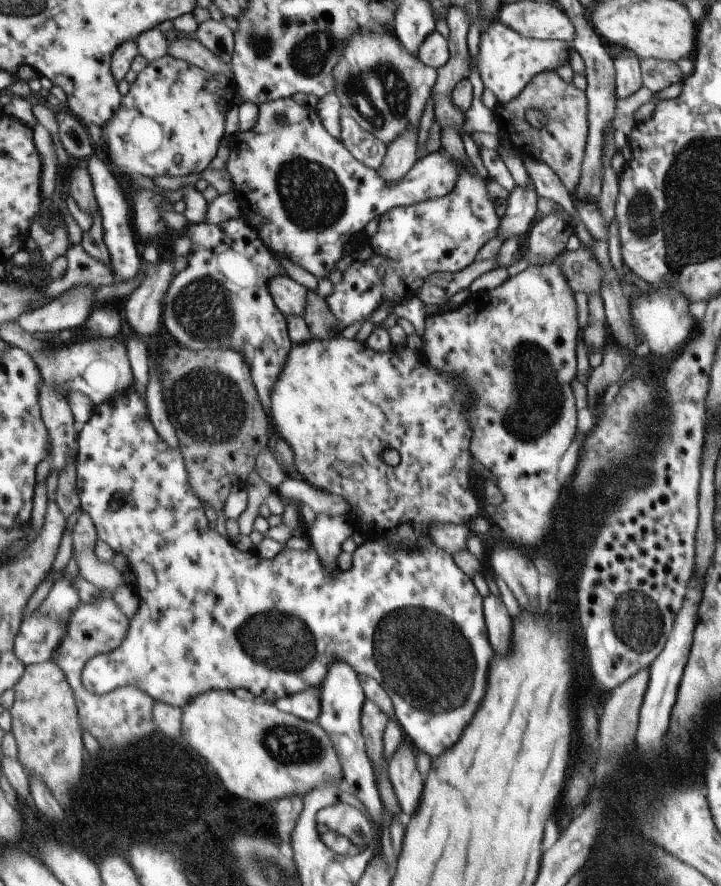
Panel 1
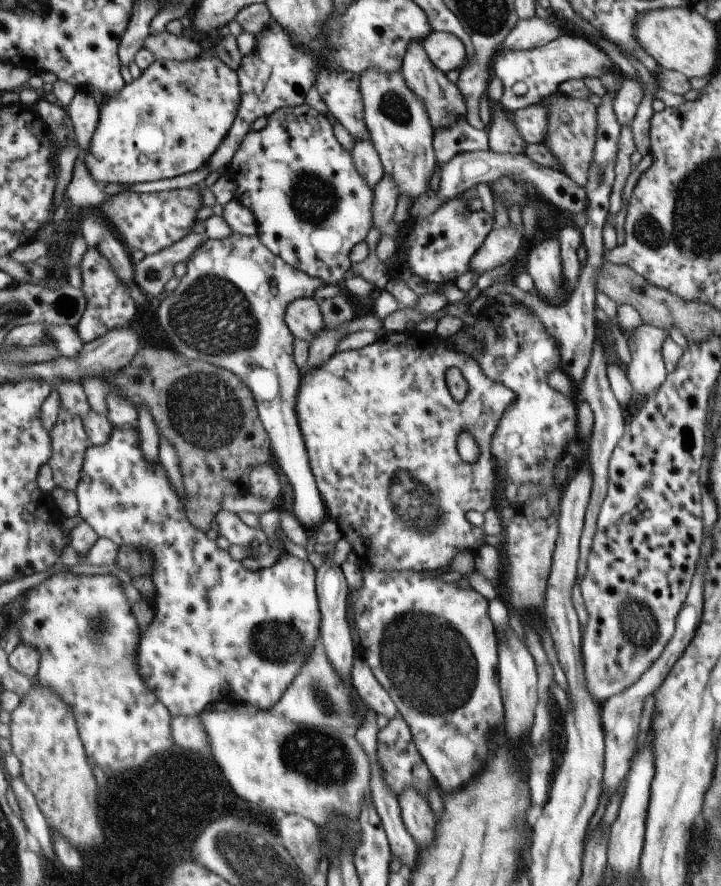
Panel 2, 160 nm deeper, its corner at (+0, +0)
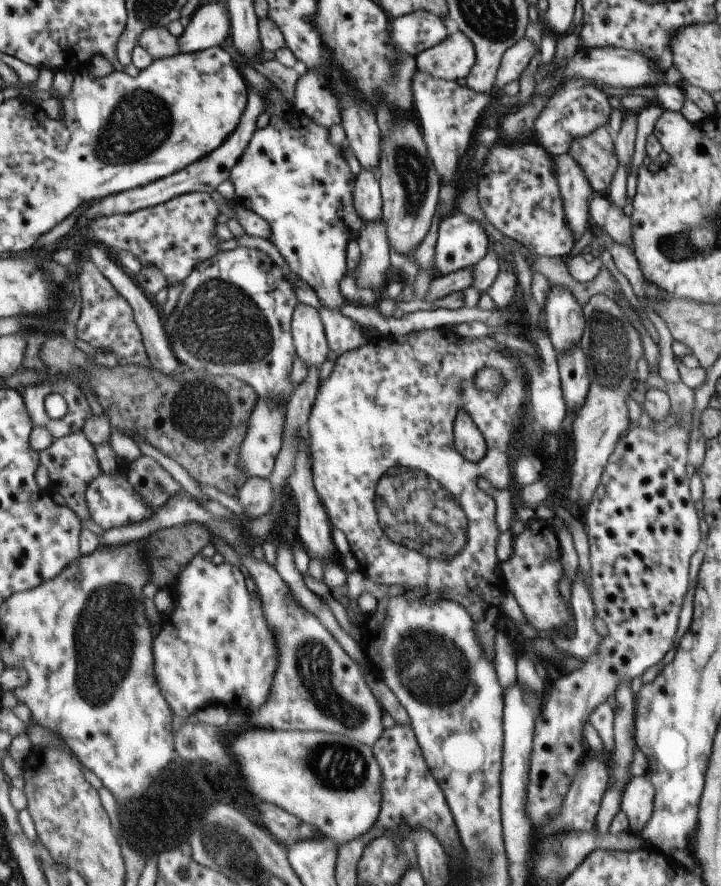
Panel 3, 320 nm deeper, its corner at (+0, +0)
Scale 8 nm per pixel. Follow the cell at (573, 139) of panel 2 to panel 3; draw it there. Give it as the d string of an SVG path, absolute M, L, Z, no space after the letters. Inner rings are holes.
M600 126L587 136L574 139L567 153L581 167L591 188L605 194L618 167L608 128Z

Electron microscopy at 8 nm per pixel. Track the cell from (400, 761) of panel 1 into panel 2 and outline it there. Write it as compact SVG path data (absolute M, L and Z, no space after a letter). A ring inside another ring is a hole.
M413 789L404 790L397 798L400 817L405 830L411 834L417 848L427 848L433 842L435 832L435 818L421 800L421 796Z

